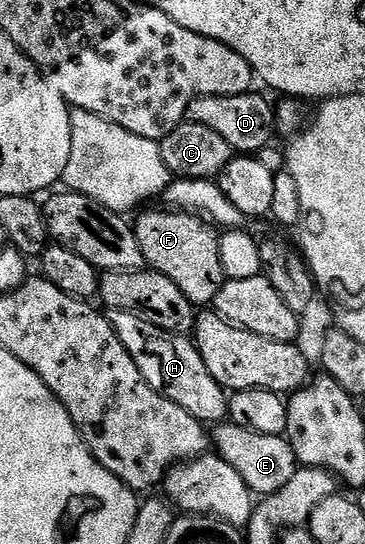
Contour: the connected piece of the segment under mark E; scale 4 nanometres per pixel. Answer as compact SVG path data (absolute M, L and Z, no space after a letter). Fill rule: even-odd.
M228 420L212 427L211 446L220 458L235 468L235 472L239 472L239 476L243 476L243 484L247 484L247 488L257 496L279 492L279 488L286 486L299 468L288 438L263 436L263 432L251 432L251 428L243 428Z

